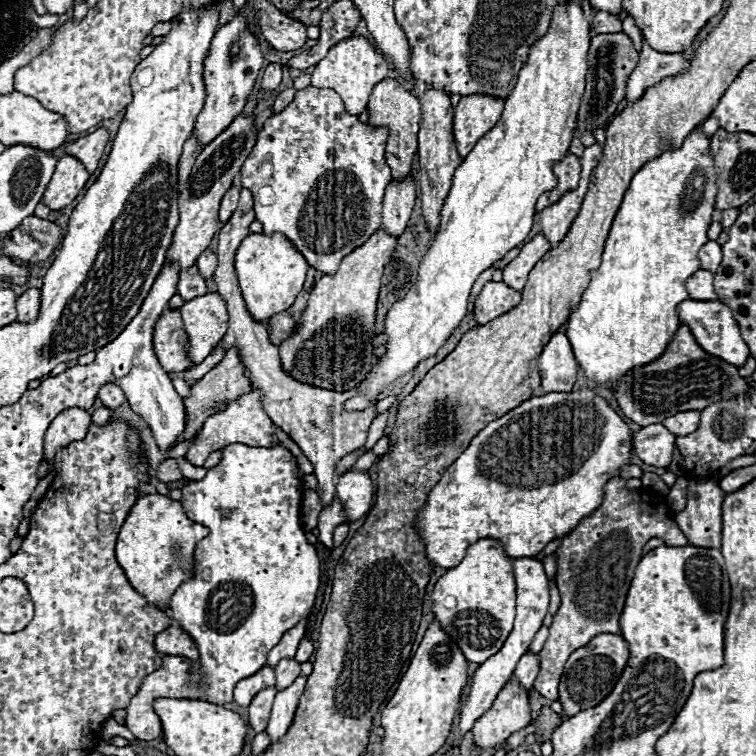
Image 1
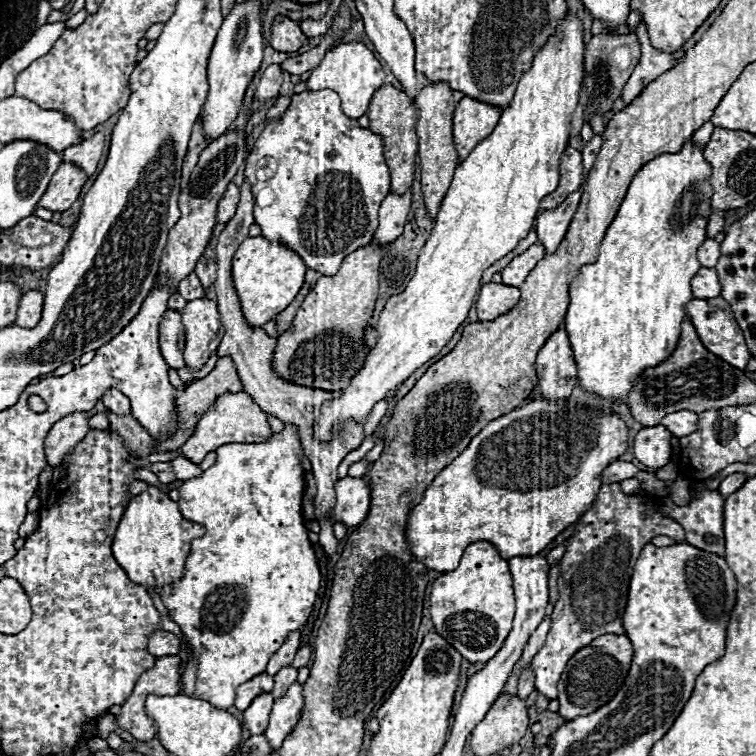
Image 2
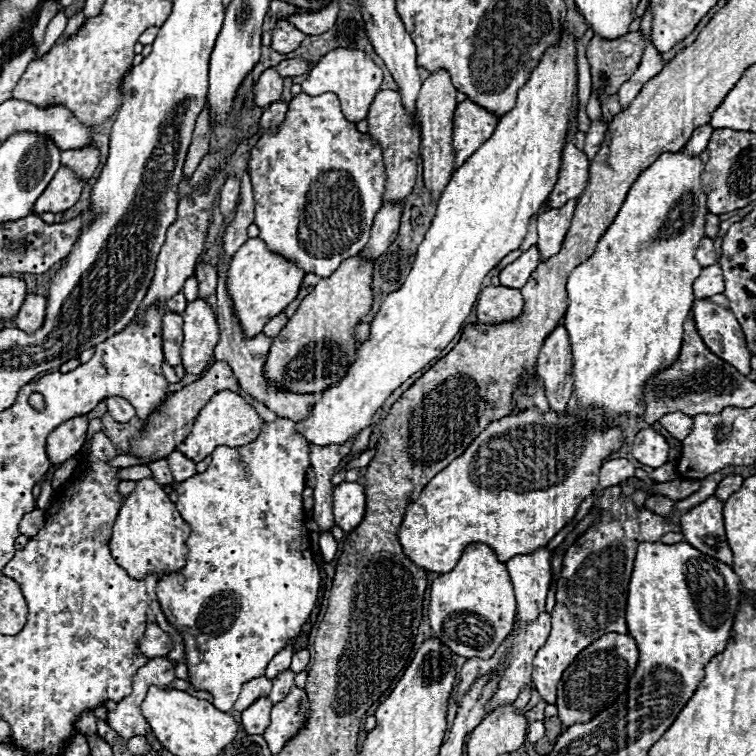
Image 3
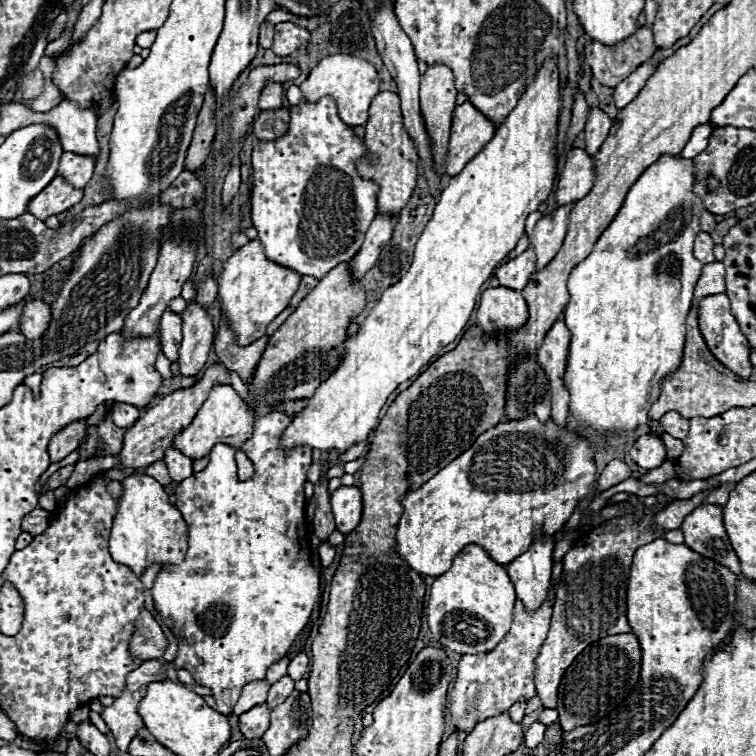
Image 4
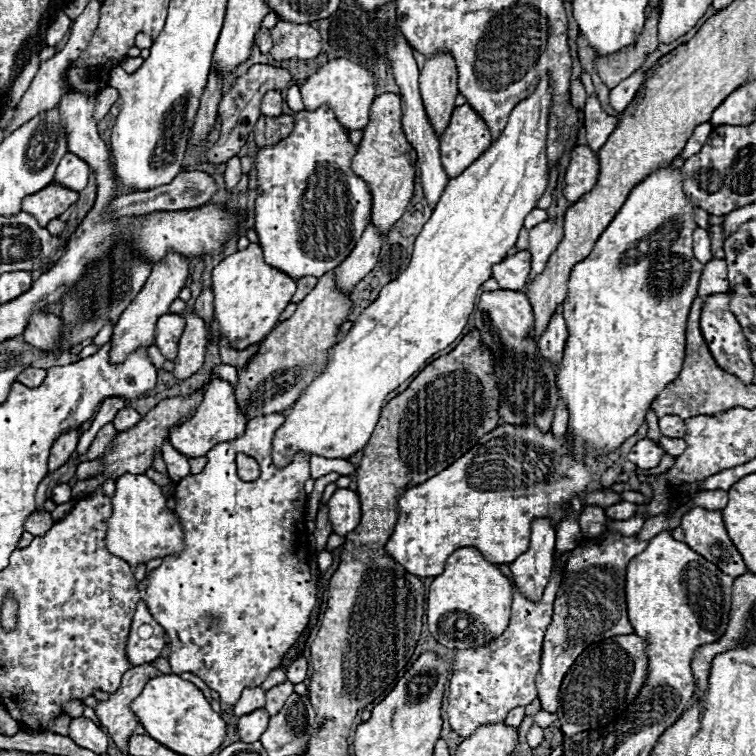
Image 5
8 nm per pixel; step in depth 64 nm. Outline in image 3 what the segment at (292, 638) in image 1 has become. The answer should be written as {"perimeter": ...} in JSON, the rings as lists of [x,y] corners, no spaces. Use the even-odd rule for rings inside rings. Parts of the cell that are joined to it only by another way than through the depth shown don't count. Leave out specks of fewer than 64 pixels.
{"perimeter":[[[294,640],[270,660],[270,664],[268,664],[268,668],[266,668],[266,676],[272,680],[272,678],[276,678],[280,672],[288,670],[292,656],[294,656]]]}

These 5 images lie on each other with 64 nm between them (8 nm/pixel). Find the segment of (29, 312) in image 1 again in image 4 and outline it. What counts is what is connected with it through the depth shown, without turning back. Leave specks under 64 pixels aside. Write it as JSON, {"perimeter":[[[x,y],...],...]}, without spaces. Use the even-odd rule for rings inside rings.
{"perimeter":[[[32,298],[24,304],[22,316],[20,316],[20,332],[34,340],[36,336],[42,336],[50,324],[50,308],[44,300]]]}

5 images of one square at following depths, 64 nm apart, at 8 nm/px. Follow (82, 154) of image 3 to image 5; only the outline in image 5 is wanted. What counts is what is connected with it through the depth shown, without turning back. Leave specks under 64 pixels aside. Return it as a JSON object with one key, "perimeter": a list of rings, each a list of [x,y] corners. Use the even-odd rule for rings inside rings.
{"perimeter":[[[66,154],[60,164],[58,164],[58,170],[56,170],[56,176],[54,176],[54,182],[62,184],[64,188],[70,188],[70,190],[84,190],[86,184],[88,184],[88,178],[92,176],[92,170],[90,166],[80,160],[78,156],[74,154]]]}

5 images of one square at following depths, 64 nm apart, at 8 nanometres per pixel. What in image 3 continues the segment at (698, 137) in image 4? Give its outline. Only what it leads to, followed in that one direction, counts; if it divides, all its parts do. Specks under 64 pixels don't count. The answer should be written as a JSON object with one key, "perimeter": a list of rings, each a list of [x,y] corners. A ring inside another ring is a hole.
{"perimeter":[[[700,126],[700,128],[696,128],[694,134],[692,134],[692,138],[690,138],[688,144],[686,144],[686,150],[688,150],[692,156],[698,156],[700,152],[704,152],[704,148],[706,148],[710,136],[712,136],[712,130],[714,130],[712,126]]]}

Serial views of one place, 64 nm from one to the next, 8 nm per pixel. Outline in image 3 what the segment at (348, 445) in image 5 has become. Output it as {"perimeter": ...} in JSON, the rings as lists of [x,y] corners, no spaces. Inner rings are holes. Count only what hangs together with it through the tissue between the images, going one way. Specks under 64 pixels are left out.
{"perimeter":[[[562,30],[558,44],[546,48],[526,84],[518,90],[516,106],[500,116],[494,134],[452,174],[450,184],[438,200],[432,226],[426,232],[424,242],[418,246],[418,254],[408,278],[404,280],[402,288],[390,292],[384,298],[384,304],[370,322],[370,338],[358,348],[360,358],[350,366],[348,374],[338,382],[338,386],[326,388],[322,392],[320,402],[312,410],[312,418],[296,424],[308,442],[318,446],[344,444],[362,428],[370,426],[374,412],[386,402],[386,398],[412,374],[422,370],[430,360],[438,358],[450,340],[460,332],[464,320],[476,304],[486,274],[508,252],[520,248],[528,232],[530,218],[538,214],[558,182],[560,154],[576,96],[576,42],[578,38],[574,34]]]}

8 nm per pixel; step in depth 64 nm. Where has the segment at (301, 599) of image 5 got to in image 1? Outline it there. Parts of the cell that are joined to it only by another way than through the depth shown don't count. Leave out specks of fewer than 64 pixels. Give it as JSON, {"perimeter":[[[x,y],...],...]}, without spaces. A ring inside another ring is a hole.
{"perimeter":[[[230,444],[228,448],[222,450],[224,458],[218,466],[210,468],[204,480],[198,482],[190,482],[188,486],[182,488],[182,506],[188,514],[190,520],[208,526],[210,534],[198,544],[196,548],[196,560],[198,560],[198,570],[196,574],[186,580],[172,596],[170,600],[170,616],[192,636],[192,640],[196,642],[198,650],[200,650],[200,666],[204,668],[204,680],[208,680],[206,688],[208,688],[208,702],[212,704],[226,704],[232,702],[232,690],[234,686],[256,674],[264,664],[266,664],[266,656],[268,652],[280,642],[280,638],[284,636],[284,632],[288,632],[290,628],[294,628],[300,618],[310,614],[310,608],[314,606],[316,594],[320,585],[320,560],[316,554],[316,548],[312,544],[306,542],[304,538],[304,530],[300,526],[300,496],[302,496],[302,482],[296,478],[294,470],[296,470],[296,462],[290,454],[290,450],[286,446],[276,446],[276,448],[252,447],[244,444]]]}

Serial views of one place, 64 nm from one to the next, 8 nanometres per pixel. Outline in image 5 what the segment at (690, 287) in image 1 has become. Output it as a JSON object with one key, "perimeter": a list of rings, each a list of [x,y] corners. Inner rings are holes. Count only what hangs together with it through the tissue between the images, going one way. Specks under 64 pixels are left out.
{"perimeter":[[[710,260],[704,266],[700,286],[698,286],[698,296],[710,296],[710,294],[724,294],[728,292],[728,280],[726,280],[726,262],[724,260]]]}

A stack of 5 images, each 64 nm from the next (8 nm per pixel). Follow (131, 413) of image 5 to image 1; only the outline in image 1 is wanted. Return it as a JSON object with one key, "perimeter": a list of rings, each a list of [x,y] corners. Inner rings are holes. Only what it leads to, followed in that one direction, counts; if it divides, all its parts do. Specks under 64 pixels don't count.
{"perimeter":[[[112,382],[102,384],[102,388],[98,390],[98,398],[102,400],[102,404],[104,404],[104,406],[108,406],[108,408],[112,408],[112,410],[126,402],[126,396],[124,396],[122,388],[120,388],[120,386],[116,386],[116,384],[112,384]]]}

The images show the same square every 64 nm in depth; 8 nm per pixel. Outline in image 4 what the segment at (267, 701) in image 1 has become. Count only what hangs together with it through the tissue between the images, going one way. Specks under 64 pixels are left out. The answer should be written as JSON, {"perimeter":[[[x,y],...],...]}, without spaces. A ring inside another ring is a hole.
{"perimeter":[[[258,704],[250,708],[248,712],[240,714],[240,730],[244,738],[256,738],[262,736],[268,730],[270,724],[270,710],[268,704]]]}

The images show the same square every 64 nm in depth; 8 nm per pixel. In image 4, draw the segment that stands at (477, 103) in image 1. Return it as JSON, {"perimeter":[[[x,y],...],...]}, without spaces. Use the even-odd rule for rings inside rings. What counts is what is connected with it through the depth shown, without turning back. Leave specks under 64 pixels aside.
{"perimeter":[[[470,102],[456,106],[452,118],[452,132],[448,144],[448,158],[446,158],[446,172],[456,176],[488,140],[494,136],[494,124],[488,120],[480,110],[476,110]]]}

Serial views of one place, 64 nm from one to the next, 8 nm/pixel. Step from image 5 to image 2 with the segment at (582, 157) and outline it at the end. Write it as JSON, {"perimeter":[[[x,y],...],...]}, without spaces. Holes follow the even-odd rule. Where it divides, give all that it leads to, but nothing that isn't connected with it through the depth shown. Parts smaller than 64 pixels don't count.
{"perimeter":[[[568,146],[562,154],[558,170],[560,170],[560,184],[552,194],[548,194],[540,200],[540,210],[556,208],[558,204],[562,204],[566,200],[568,194],[572,194],[576,188],[582,186],[582,172],[584,170],[582,170],[582,156],[578,150]]]}

